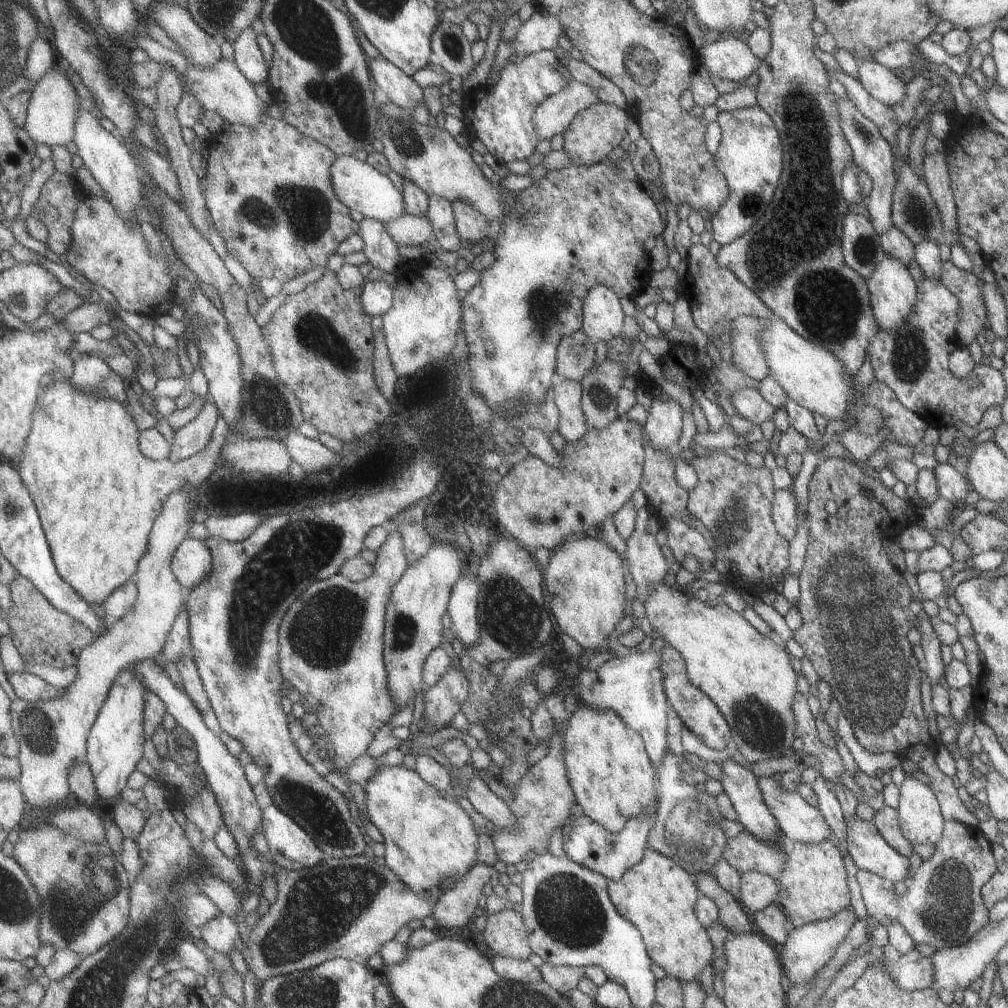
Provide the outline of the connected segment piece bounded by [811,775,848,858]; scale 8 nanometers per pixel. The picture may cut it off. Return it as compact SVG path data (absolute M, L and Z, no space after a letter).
M820 775L816 781L811 784L811 788L816 792L818 798L818 809L824 816L828 830L830 830L829 840L838 848L840 858L844 858L848 852L848 842L846 841L847 825L845 824L845 816L841 810L841 806L834 795L834 792L828 790L826 780Z

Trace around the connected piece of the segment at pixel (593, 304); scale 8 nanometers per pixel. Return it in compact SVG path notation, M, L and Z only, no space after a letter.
M604 286L594 287L583 300L581 330L594 342L609 342L618 337L624 318L618 296Z

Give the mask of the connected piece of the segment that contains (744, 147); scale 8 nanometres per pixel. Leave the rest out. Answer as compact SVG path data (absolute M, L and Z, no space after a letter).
M759 105L735 111L720 111L716 120L722 130L720 147L714 154L718 170L728 184L728 198L710 218L714 247L725 246L747 234L764 215L778 186L783 168L781 139L772 118Z

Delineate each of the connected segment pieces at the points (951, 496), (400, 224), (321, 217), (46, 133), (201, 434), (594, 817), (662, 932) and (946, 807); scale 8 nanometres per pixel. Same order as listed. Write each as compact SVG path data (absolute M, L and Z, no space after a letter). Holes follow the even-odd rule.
M939 464L933 470L939 498L958 502L958 500L964 500L968 496L970 488L973 488L967 476L964 476L960 470L950 464Z
M408 213L385 226L396 243L402 246L421 246L435 238L434 226L428 216Z
M270 116L264 122L256 125L223 121L213 128L213 135L206 138L206 141L208 146L207 174L204 178L207 186L206 201L216 220L218 229L222 232L222 236L224 236L224 240L228 244L229 252L242 263L251 277L256 277L260 280L267 278L288 282L288 280L299 278L300 275L316 268L326 268L330 256L336 254L340 244L346 238L350 238L352 234L358 235L358 232L360 232L361 224L352 218L351 208L344 204L336 193L335 183L333 182L333 170L338 161L336 152L330 150L328 146L316 142L314 138L305 136L300 130L296 129L296 126L285 122L284 119L278 120L270 118Z
M56 67L35 86L25 128L37 144L48 145L51 148L69 146L75 141L80 104L82 96L76 91L76 86L66 74L58 72Z
M207 395L198 416L185 428L182 428L176 434L176 438L172 438L172 454L169 460L174 463L183 462L202 453L214 438L214 432L220 422L220 414L218 404L211 395Z
M578 705L564 727L562 760L577 804L585 816L610 832L619 832L630 818L656 808L658 780L642 738L625 726L614 710L594 710L592 706Z
M646 848L644 856L620 878L620 880L607 880L607 892L620 916L632 922L640 932L648 957L652 962L664 969L666 975L673 978L682 978L685 982L695 980L702 972L704 966L713 965L714 950L707 934L706 927L696 919L695 905L700 896L694 882L694 876L682 869L672 858L662 852Z
M828 457L816 466L814 474L810 476L806 506L808 547L802 570L798 574L800 595L796 602L803 622L793 632L791 639L804 650L804 656L811 660L820 679L832 687L832 694L840 703L840 712L848 720L856 742L870 754L904 754L904 750L908 750L918 769L930 779L927 787L934 792L944 821L956 820L970 828L978 828L978 818L961 802L953 778L943 774L936 764L940 745L935 743L928 731L928 720L920 697L922 672L913 645L907 638L909 629L918 626L919 617L909 608L912 599L907 580L889 562L883 546L883 541L896 541L903 529L915 524L918 514L910 502L896 496L890 487L884 486L880 478L869 476L861 467L850 459ZM862 488L870 488L872 494L869 501L862 501ZM828 500L838 502L838 510L818 510L818 502L820 508L824 508Z

